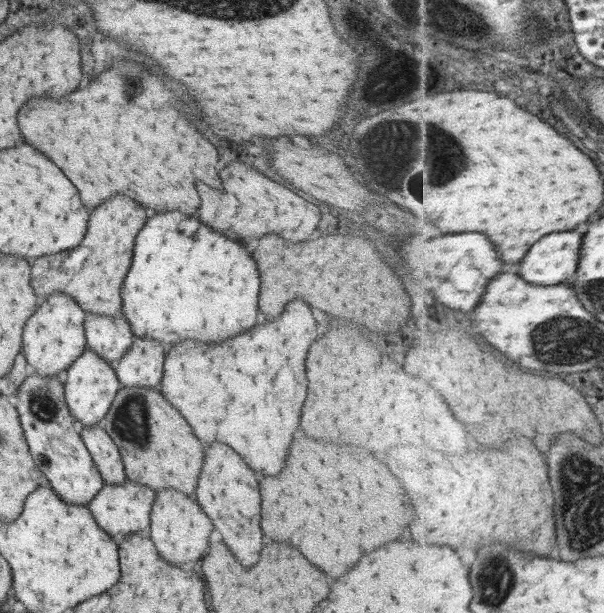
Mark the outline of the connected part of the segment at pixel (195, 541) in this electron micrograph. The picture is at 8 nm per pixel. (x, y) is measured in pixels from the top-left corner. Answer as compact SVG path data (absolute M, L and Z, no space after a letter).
M167 489L163 493L157 493L157 501L152 505L151 510L151 539L159 551L159 555L173 565L187 565L187 563L195 563L203 551L207 549L207 541L211 535L211 519L201 511L201 507L185 497L183 493L175 491L175 489Z

